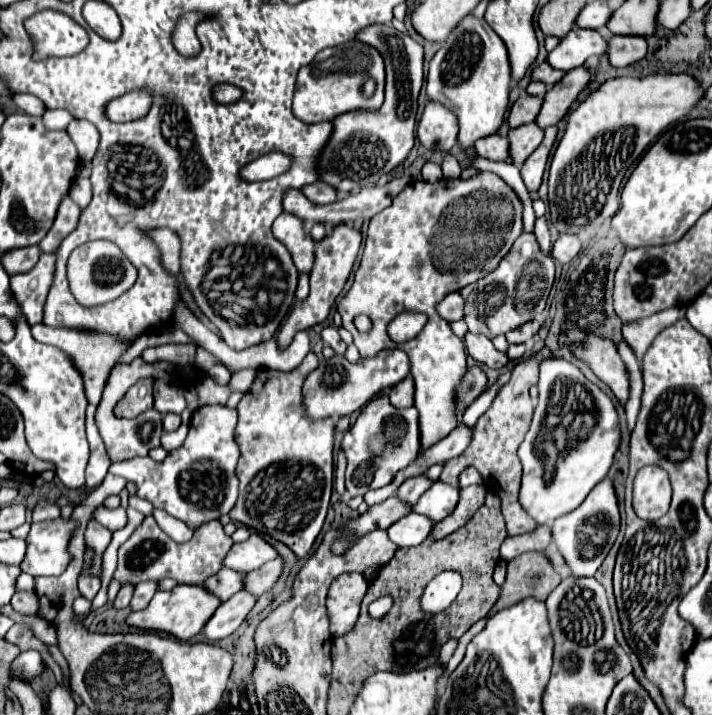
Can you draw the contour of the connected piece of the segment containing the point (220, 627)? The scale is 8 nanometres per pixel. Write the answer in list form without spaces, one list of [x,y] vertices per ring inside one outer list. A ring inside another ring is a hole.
[[[240,591],[232,595],[228,601],[222,601],[222,605],[214,611],[214,615],[204,625],[206,639],[218,641],[232,635],[238,629],[238,625],[248,617],[254,603],[256,603],[256,597],[246,591]]]

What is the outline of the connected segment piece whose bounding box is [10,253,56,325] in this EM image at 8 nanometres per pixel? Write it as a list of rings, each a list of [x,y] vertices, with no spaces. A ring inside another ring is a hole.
[[[42,253],[40,261],[30,271],[10,277],[12,293],[30,325],[42,323],[46,295],[54,281],[56,271],[54,265],[56,265],[56,253]]]

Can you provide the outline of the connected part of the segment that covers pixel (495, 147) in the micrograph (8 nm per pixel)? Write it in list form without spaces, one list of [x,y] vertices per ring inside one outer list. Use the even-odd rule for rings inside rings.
[[[488,135],[474,143],[474,151],[492,161],[508,161],[508,141],[502,135]]]

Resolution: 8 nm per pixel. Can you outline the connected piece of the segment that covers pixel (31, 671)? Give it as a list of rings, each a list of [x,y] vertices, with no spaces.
[[[28,649],[28,651],[20,653],[20,655],[14,659],[12,669],[20,671],[20,673],[22,673],[22,677],[24,677],[26,681],[32,681],[36,675],[40,675],[40,673],[42,673],[44,663],[42,663],[42,659],[40,659],[40,653],[38,651]]]

